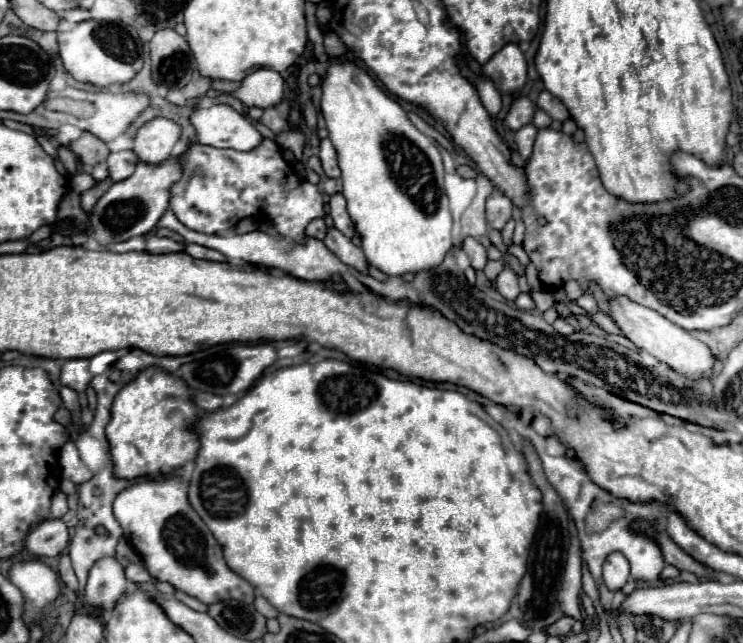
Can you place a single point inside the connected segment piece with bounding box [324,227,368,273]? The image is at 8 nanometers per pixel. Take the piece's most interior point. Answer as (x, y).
(342, 247)

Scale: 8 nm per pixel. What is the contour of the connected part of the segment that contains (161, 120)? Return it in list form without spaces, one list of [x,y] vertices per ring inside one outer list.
[[[156,117],[140,127],[134,137],[134,153],[140,161],[158,165],[172,155],[174,143],[180,139],[182,127],[166,117]]]

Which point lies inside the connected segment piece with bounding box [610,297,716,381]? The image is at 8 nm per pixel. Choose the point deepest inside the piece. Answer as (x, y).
(682, 352)

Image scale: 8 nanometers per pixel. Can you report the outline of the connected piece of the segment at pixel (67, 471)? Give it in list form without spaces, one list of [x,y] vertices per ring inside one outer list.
[[[72,441],[64,443],[60,447],[60,453],[58,453],[58,463],[60,463],[60,473],[64,479],[70,479],[72,483],[80,485],[84,481],[88,481],[92,477],[92,473],[88,471],[88,467],[82,463],[80,455],[78,455],[78,449]]]

